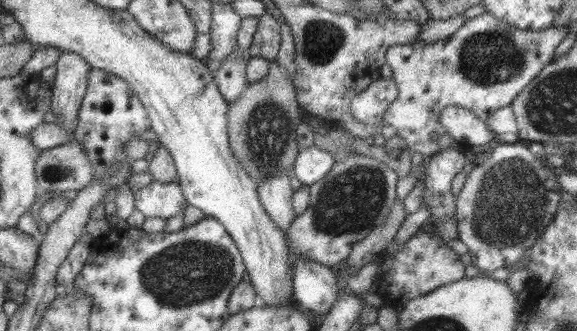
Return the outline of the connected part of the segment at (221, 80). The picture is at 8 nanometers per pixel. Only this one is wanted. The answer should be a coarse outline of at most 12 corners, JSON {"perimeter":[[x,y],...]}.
{"perimeter":[[234,48],[213,74],[227,103],[246,88],[249,50]]}

